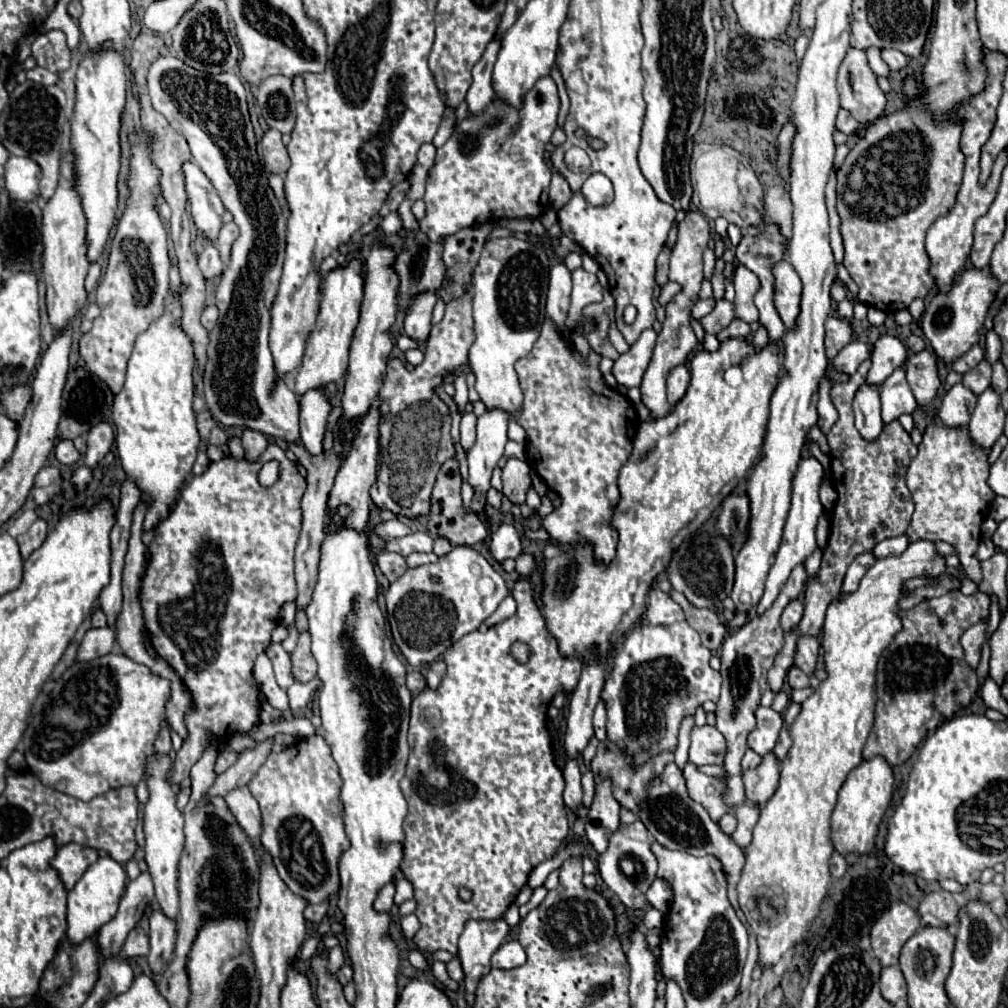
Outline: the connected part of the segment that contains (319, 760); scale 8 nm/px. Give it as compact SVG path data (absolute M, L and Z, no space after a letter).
M321 733L301 739L297 745L287 747L279 753L271 753L267 761L261 765L257 775L251 779L249 789L253 797L259 801L261 815L263 815L263 835L261 843L271 853L275 867L287 887L305 897L309 903L321 903L323 899L335 895L339 891L339 855L349 847L349 839L343 827L343 807L339 801L341 777L337 763L331 755L329 745L325 743Z

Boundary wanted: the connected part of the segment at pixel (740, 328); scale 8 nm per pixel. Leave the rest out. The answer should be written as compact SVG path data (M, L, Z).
M733 319L729 327L725 327L723 331L717 333L717 339L723 343L723 341L727 341L727 339L743 339L743 337L747 337L749 333L751 333L751 329L749 329L747 323L743 323L741 319Z

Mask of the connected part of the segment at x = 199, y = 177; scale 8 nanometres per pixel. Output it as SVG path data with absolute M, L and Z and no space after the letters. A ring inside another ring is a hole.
M185 161L181 165L181 171L185 177L187 201L191 205L195 225L199 227L199 231L203 231L207 239L215 241L221 229L221 215L225 213L225 207L211 181L193 161Z

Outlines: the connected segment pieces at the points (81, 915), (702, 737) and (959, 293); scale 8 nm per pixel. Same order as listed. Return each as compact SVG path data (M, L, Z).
M101 857L97 863L93 863L83 877L77 881L77 885L69 891L69 909L67 909L67 939L71 945L79 945L85 939L91 939L99 933L99 929L109 923L119 907L119 901L125 893L125 881L127 873L123 865L113 861L111 857Z
M693 727L689 761L695 765L721 765L725 755L725 739L717 727Z
M985 267L981 271L977 271L977 269L963 271L947 295L933 295L933 299L929 301L929 305L921 317L921 327L923 327L923 335L929 341L935 357L941 363L951 365L979 341L979 333L983 327L985 315L987 315L999 287L1001 287L1001 283L997 279L991 279L991 275Z

